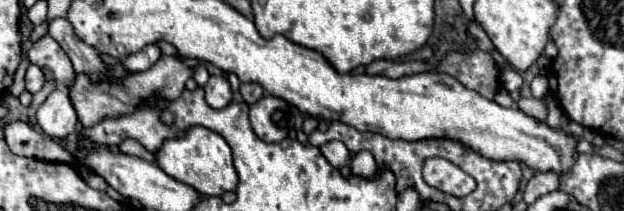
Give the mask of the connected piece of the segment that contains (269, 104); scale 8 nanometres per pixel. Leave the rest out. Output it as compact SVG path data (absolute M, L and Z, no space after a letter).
M263 96L249 108L251 128L263 142L281 142L289 134L289 104L277 96Z

